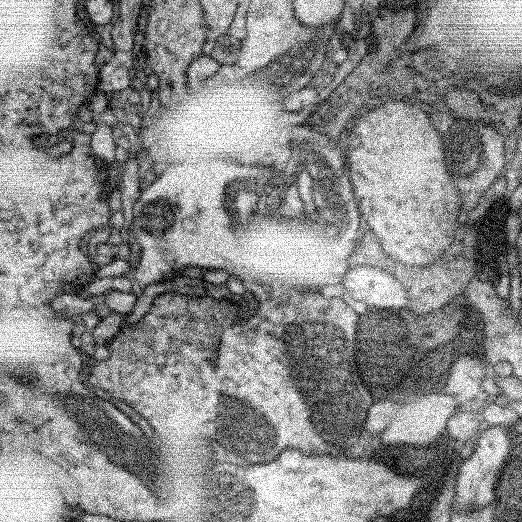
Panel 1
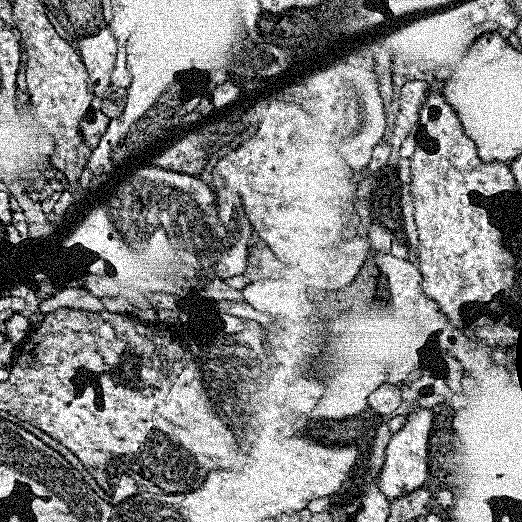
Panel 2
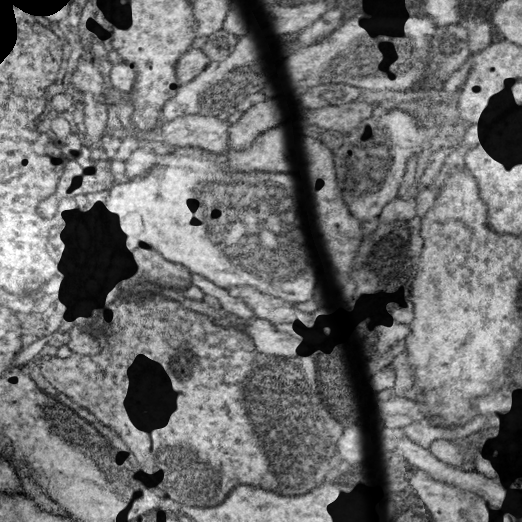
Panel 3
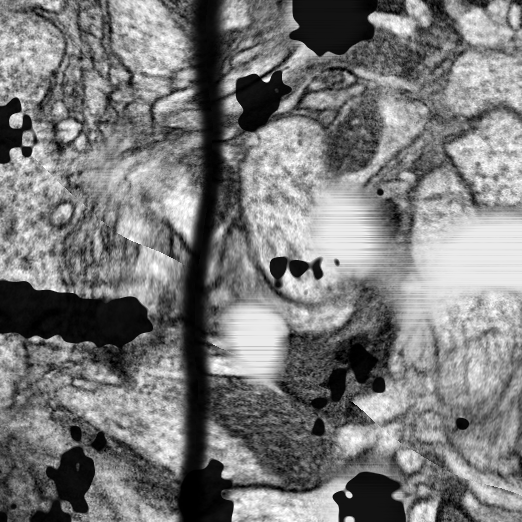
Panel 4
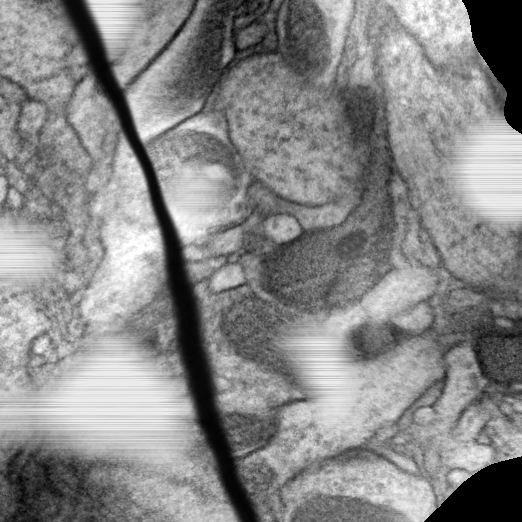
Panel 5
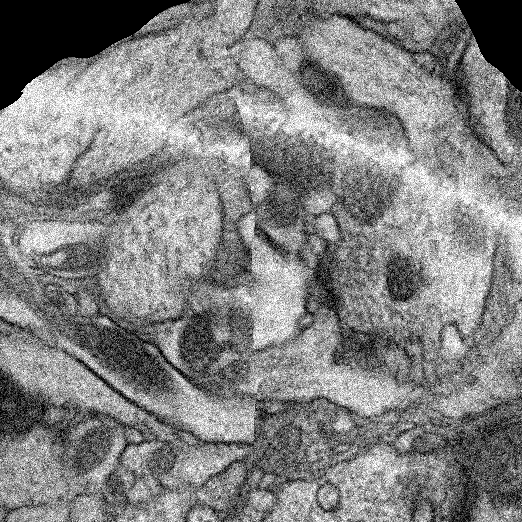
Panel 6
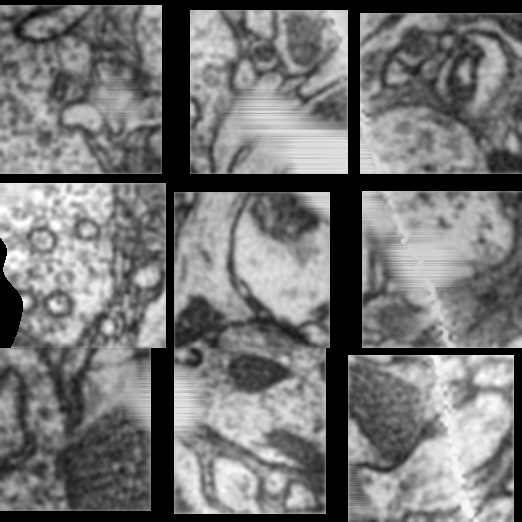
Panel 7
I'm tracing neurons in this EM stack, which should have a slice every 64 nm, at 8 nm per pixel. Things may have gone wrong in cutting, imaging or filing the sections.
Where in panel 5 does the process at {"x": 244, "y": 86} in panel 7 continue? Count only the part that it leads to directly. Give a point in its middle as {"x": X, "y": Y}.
{"x": 79, "y": 60}

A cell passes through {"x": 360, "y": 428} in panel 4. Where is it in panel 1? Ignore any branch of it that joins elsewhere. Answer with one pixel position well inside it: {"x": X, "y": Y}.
{"x": 379, "y": 417}

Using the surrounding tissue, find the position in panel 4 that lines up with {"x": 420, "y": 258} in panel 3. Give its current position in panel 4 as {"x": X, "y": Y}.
{"x": 412, "y": 231}

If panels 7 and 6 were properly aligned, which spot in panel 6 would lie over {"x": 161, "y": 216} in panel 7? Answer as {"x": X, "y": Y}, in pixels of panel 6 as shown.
{"x": 284, "y": 431}

